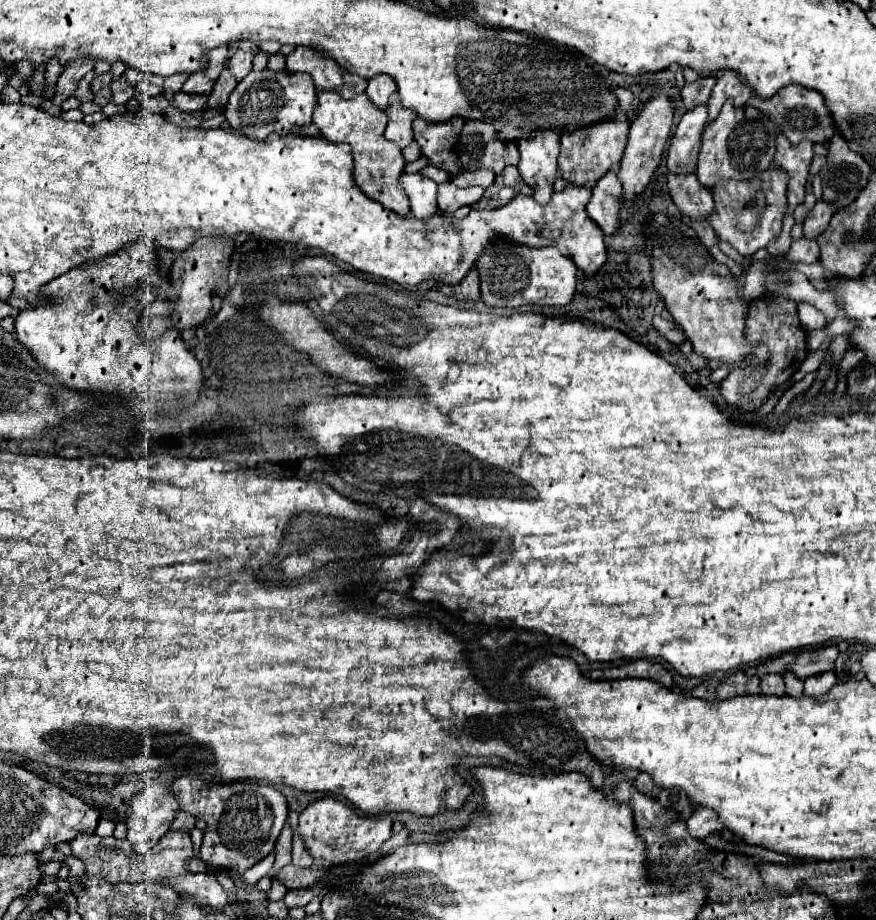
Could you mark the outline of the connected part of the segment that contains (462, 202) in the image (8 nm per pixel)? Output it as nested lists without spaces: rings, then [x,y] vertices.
[[[447,182],[447,184],[439,186],[437,202],[439,202],[441,210],[445,210],[447,214],[451,214],[451,212],[455,212],[461,206],[471,206],[477,200],[481,200],[483,192],[485,190],[477,188],[477,186],[473,186],[473,188],[457,188],[455,184]]]

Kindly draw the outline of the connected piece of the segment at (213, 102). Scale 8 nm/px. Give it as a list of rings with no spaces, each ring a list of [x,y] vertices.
[[[225,68],[223,72],[221,72],[221,76],[217,78],[217,82],[215,82],[215,88],[213,88],[213,92],[209,94],[209,108],[215,108],[215,106],[223,106],[225,102],[227,102],[227,98],[229,98],[229,94],[233,92],[233,88],[237,86],[237,80],[233,78],[233,74],[231,74],[231,70],[229,68]]]

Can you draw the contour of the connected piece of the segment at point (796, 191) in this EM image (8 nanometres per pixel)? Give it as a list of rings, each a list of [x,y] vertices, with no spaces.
[[[777,136],[777,154],[775,154],[775,166],[783,168],[789,176],[787,184],[787,214],[793,214],[793,210],[803,202],[805,196],[805,182],[809,176],[809,166],[813,160],[813,142],[801,140],[797,146],[789,144],[785,136]]]

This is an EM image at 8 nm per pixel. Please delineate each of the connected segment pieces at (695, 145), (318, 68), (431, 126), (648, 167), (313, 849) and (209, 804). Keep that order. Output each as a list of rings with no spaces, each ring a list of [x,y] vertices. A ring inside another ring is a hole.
[[[697,106],[681,118],[667,152],[669,172],[695,172],[697,154],[701,148],[703,130],[707,122],[707,106]]]
[[[295,48],[287,56],[285,68],[287,68],[287,72],[311,74],[315,88],[319,92],[343,88],[343,74],[341,74],[339,64],[331,56],[325,56],[323,52],[317,52],[313,48]]]
[[[419,116],[413,120],[415,140],[421,146],[421,152],[431,160],[431,164],[445,168],[453,176],[457,176],[459,172],[457,168],[453,168],[453,154],[449,148],[457,140],[463,122],[463,118],[453,118],[447,122],[427,122]]]
[[[657,92],[651,96],[649,102],[641,104],[637,108],[637,114],[631,122],[631,132],[629,132],[629,142],[619,166],[619,180],[623,182],[623,200],[631,200],[637,194],[641,194],[645,190],[645,186],[649,184],[661,156],[665,150],[665,144],[669,140],[671,134],[671,120],[673,120],[673,102],[665,92]]]
[[[327,796],[311,802],[299,816],[299,834],[303,836],[309,854],[313,858],[329,860],[331,864],[349,864],[349,862],[365,860],[369,854],[375,854],[381,848],[381,844],[385,840],[389,840],[391,826],[393,826],[393,820],[389,816],[359,815],[355,810],[349,808],[349,805],[344,801]]]
[[[181,776],[171,784],[171,790],[179,798],[181,810],[193,814],[199,820],[205,820],[207,832],[203,838],[201,860],[211,866],[229,866],[237,872],[249,870],[273,852],[277,836],[281,834],[281,828],[287,820],[287,800],[271,786],[261,786],[247,780],[213,784],[191,776]]]

